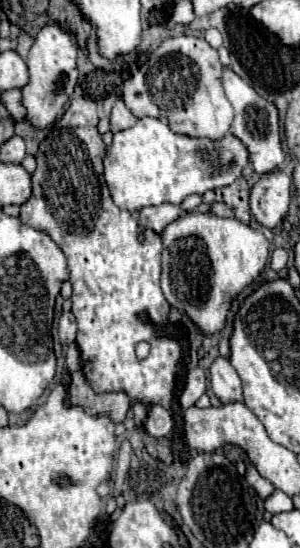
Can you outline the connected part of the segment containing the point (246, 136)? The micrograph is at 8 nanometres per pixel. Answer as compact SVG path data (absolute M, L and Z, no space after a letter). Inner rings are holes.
M230 68L224 70L224 76L222 76L222 82L224 82L224 90L226 90L226 96L228 100L232 102L234 106L234 122L230 126L230 132L240 138L244 142L244 146L248 148L250 152L250 164L254 168L256 174L266 174L266 172L272 172L276 170L282 162L284 162L284 152L282 152L282 144L280 144L280 130L278 130L278 112L276 112L276 106L270 104L268 100L260 98L256 94L254 88L250 88L240 76L236 76Z

